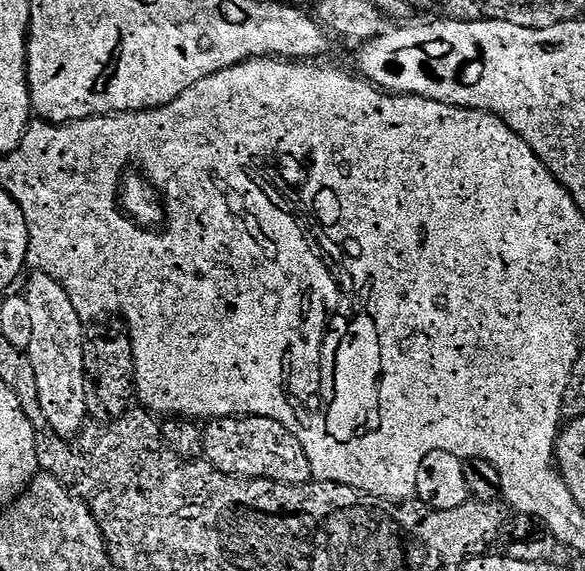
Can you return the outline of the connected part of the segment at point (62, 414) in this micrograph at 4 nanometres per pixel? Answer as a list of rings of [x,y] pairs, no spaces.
[[[35,270],[33,274],[26,283],[24,296],[33,312],[33,336],[28,354],[36,371],[36,389],[40,389],[40,409],[44,409],[44,417],[48,417],[48,425],[52,425],[56,433],[74,437],[88,423],[84,373],[87,328],[61,283],[43,271]]]

